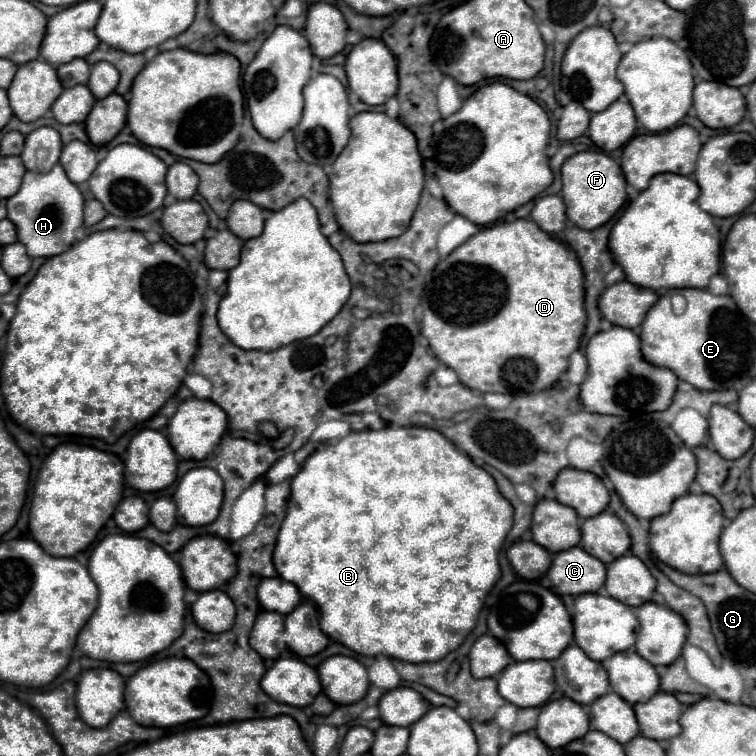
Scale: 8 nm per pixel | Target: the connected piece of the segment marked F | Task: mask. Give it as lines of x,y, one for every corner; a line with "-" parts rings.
579,152
565,160
561,168
563,176
563,202
567,206
567,218
579,228
599,228
613,218
613,214
623,206
625,194
625,176
619,164
605,156
603,152

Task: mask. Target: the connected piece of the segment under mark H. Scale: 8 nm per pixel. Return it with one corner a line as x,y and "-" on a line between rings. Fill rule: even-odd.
55,164
53,170
49,170
45,174
25,172
19,192
7,200
7,218
17,226
17,240
27,248
27,254
31,258
35,258
35,256
51,258
51,256
65,252
75,242
75,230
83,226
83,194
65,176
61,164

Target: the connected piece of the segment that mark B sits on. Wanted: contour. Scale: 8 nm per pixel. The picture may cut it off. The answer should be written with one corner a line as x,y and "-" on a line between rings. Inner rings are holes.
387,426
383,430
349,432
337,444
327,444
321,450
315,450
303,462
299,474
291,480
289,504
291,508
287,506
287,516
281,524
273,552
273,562
279,576
295,584
299,592
317,606
319,626
329,638
363,656
383,654
403,662
435,662
463,644
465,636
475,628
487,592
501,576
497,556
507,532
513,526
513,506
499,494
495,480
483,468
475,466
471,458
443,434
419,426

